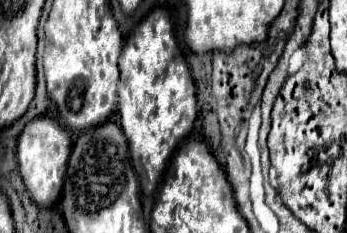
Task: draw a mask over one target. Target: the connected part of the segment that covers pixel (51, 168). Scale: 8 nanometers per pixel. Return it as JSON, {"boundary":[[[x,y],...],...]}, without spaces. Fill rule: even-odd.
{"boundary":[[[37,117],[19,135],[17,143],[17,159],[19,159],[19,171],[25,183],[27,193],[31,195],[33,203],[39,209],[47,209],[59,201],[61,189],[63,189],[63,177],[67,171],[67,161],[71,155],[71,137],[69,131],[65,131],[57,119],[53,117]]]}

